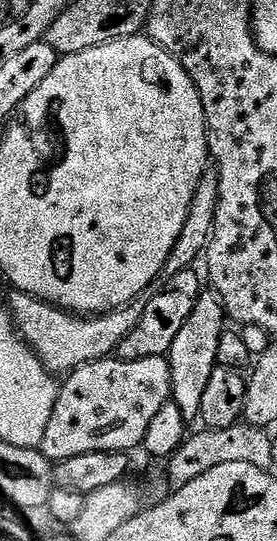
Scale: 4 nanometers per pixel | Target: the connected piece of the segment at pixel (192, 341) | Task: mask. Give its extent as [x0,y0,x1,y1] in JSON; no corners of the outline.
[168,289,228,421]

